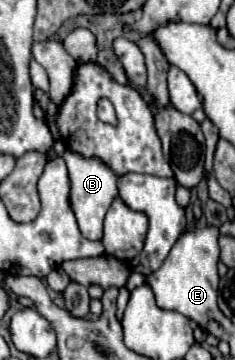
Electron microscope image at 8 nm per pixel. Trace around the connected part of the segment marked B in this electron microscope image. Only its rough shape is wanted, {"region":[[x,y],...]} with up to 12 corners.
{"region":[[64,150],[70,204],[80,232],[102,238],[104,214],[118,194],[100,158]]}

